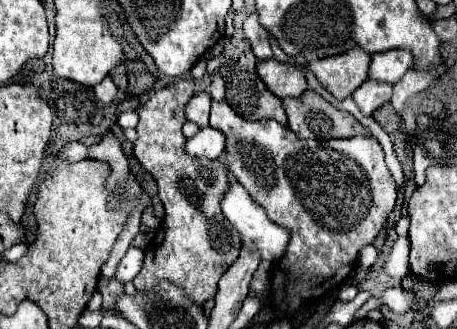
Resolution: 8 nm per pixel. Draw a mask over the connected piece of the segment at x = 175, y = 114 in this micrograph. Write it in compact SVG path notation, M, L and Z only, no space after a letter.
M180 79L174 85L168 85L160 91L156 91L140 109L140 121L138 121L138 139L134 141L134 157L142 163L142 167L156 179L158 183L158 195L164 205L164 223L162 231L156 235L156 241L146 249L144 255L144 267L140 275L134 279L134 287L144 293L154 287L158 287L162 281L176 283L192 301L198 305L204 305L208 299L216 295L216 287L220 277L224 275L226 267L230 267L240 251L240 235L236 229L230 229L230 225L224 219L224 213L220 211L220 199L224 197L224 191L228 189L228 169L222 161L210 161L210 159L196 159L184 151L186 137L182 135L182 125L186 121L184 105L194 95L194 81L192 79Z

